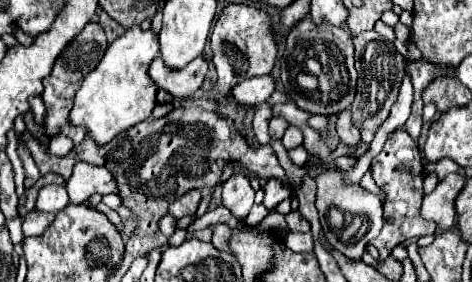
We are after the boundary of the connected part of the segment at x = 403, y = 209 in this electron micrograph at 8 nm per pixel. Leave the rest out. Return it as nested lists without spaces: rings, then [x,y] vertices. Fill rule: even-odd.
[[[397,129],[387,137],[381,153],[373,159],[371,169],[373,169],[375,183],[385,193],[385,215],[383,215],[385,225],[381,229],[381,235],[371,241],[381,255],[379,261],[383,261],[403,241],[407,241],[411,237],[427,235],[429,229],[431,229],[431,233],[435,233],[435,223],[425,221],[421,217],[421,201],[425,195],[423,193],[423,179],[425,177],[421,175],[423,163],[421,163],[421,153],[419,153],[417,143],[411,139],[411,135],[405,129]]]

